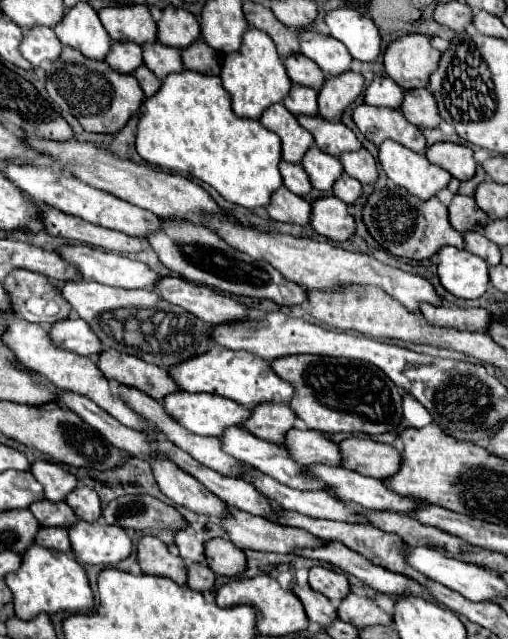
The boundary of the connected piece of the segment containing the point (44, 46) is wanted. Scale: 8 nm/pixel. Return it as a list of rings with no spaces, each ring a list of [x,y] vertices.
[[[32,26],[24,30],[24,38],[20,42],[20,54],[32,64],[40,66],[42,62],[50,62],[60,56],[60,40],[48,26]]]

